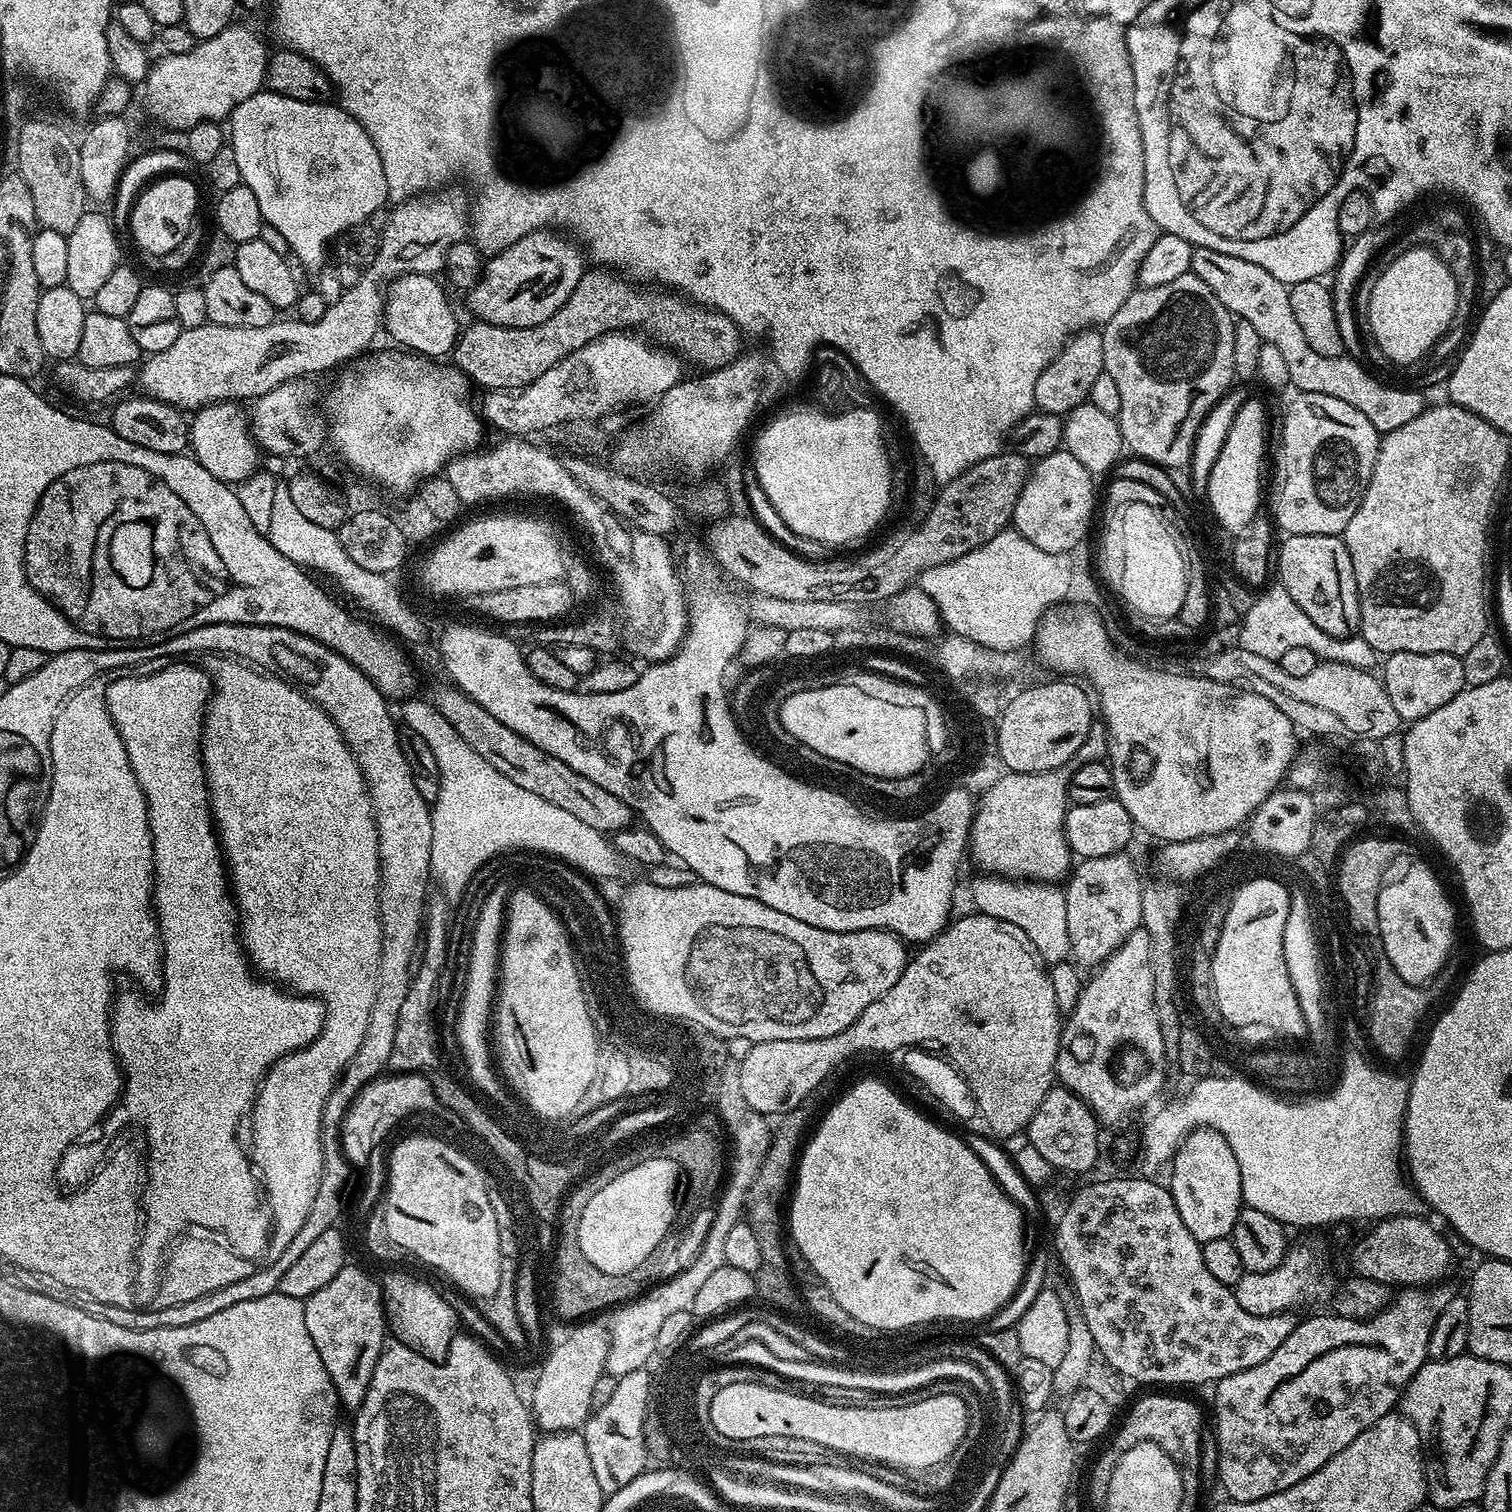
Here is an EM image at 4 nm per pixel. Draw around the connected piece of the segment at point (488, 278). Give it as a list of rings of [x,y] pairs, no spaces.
[[[537,230],[518,238],[518,242],[511,244],[491,257],[483,265],[477,284],[468,292],[468,308],[473,312],[476,320],[484,320],[496,326],[510,326],[511,328],[529,328],[546,322],[546,318],[554,318],[556,311],[574,294],[578,282],[583,278],[586,265],[585,253],[575,239],[561,234],[556,230]]]

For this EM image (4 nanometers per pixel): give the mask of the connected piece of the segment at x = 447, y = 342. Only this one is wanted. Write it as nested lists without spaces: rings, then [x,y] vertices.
[[[405,272],[388,285],[384,298],[385,333],[389,332],[400,343],[401,349],[429,358],[444,358],[456,347],[462,324],[456,321],[456,312],[448,301],[445,285],[427,272]]]

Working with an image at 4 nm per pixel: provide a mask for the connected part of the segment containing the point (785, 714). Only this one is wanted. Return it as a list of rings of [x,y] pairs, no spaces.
[[[856,682],[825,688],[804,686],[781,700],[778,720],[799,743],[866,775],[909,772],[924,757],[924,725],[915,711],[885,706],[880,695],[863,692]]]

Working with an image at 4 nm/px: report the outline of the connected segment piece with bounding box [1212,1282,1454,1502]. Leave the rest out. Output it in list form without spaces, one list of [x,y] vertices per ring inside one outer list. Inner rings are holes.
[[[1441,1282],[1422,1288],[1400,1288],[1397,1293],[1391,1303],[1381,1308],[1369,1320],[1351,1320],[1335,1314],[1312,1316],[1309,1320],[1304,1321],[1301,1319],[1290,1334],[1290,1338],[1286,1338],[1286,1342],[1282,1342],[1282,1346],[1278,1346],[1278,1350],[1274,1350],[1274,1354],[1270,1354],[1270,1358],[1266,1358],[1266,1362],[1245,1372],[1237,1372],[1234,1382],[1227,1379],[1221,1380],[1215,1385],[1216,1393],[1212,1396],[1212,1412],[1216,1415],[1216,1448],[1220,1451],[1220,1480],[1224,1483],[1225,1490],[1228,1491],[1227,1499],[1229,1501],[1254,1502],[1266,1498],[1270,1494],[1290,1490],[1290,1486],[1310,1478],[1310,1474],[1314,1474],[1322,1466],[1326,1466],[1326,1462],[1330,1462],[1330,1458],[1334,1458],[1334,1454],[1338,1454],[1338,1450],[1346,1450],[1346,1446],[1350,1446],[1350,1442],[1354,1442],[1354,1438],[1358,1438],[1358,1434],[1362,1434],[1362,1430],[1374,1426],[1374,1422],[1378,1422],[1378,1418],[1389,1415],[1397,1407],[1410,1378],[1414,1378],[1416,1371],[1429,1359],[1430,1330],[1434,1326],[1434,1322],[1438,1322],[1438,1314],[1442,1314],[1442,1310],[1446,1310],[1446,1302],[1450,1302],[1454,1288],[1451,1288],[1448,1282]]]

